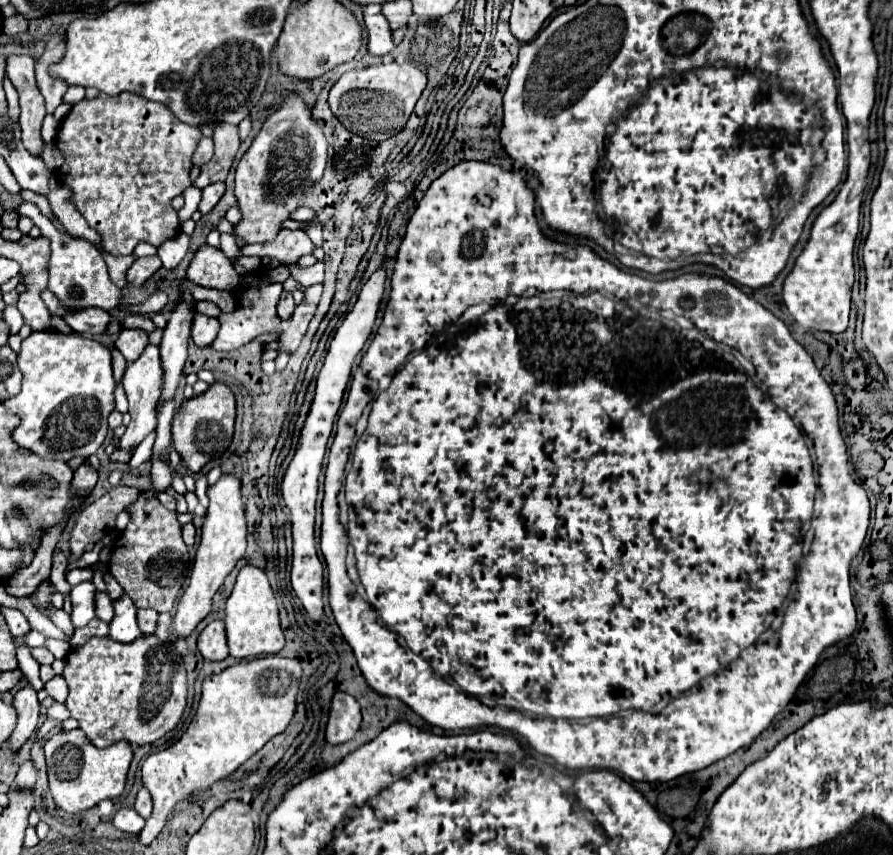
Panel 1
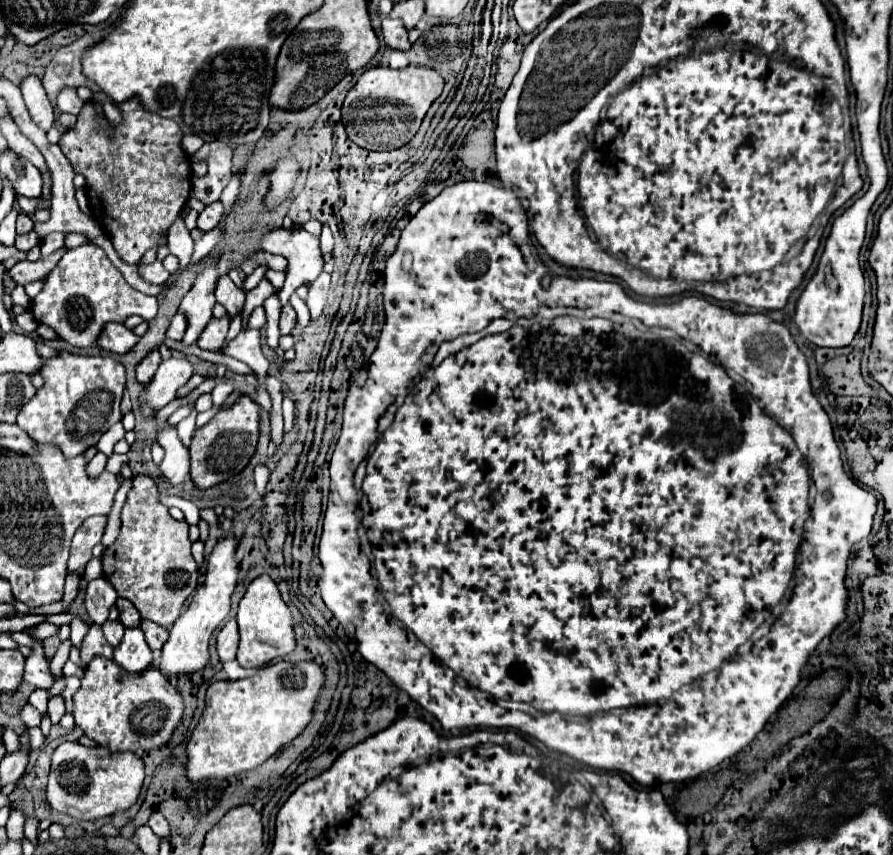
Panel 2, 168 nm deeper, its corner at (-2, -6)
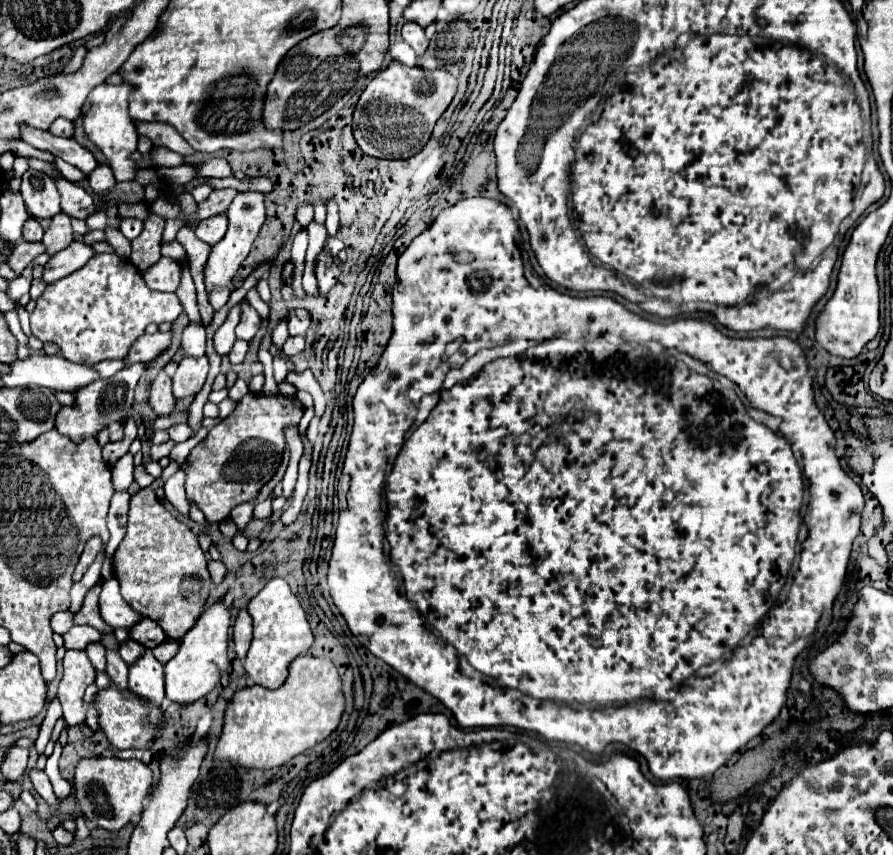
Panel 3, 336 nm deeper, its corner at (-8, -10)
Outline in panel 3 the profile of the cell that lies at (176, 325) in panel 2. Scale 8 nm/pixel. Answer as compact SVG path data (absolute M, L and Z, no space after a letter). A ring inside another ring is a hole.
M189 324L183 332L183 350L189 356L205 355L205 328L197 324Z

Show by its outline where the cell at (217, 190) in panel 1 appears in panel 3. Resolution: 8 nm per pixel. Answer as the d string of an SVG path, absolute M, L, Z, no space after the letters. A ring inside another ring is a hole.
M219 214L219 216L213 216L213 218L207 218L203 222L199 222L199 226L195 228L195 234L199 240L207 242L207 244L217 244L227 232L227 220L225 220L225 214Z

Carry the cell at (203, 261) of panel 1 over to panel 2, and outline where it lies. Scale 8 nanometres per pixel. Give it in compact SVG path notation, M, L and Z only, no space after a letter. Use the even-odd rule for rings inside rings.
M221 274L219 280L217 280L217 286L215 286L215 300L219 304L225 306L225 310L235 316L241 308L243 308L243 302L245 302L245 294L241 288L237 288L233 284L233 280L227 276L227 274Z

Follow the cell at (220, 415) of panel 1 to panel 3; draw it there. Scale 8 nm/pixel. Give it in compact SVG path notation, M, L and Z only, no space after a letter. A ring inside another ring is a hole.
M245 394L231 416L215 424L205 442L191 450L185 468L187 500L195 502L213 524L227 520L237 504L255 500L281 464L287 446L285 428L297 426L303 412L305 408L297 398L281 394Z

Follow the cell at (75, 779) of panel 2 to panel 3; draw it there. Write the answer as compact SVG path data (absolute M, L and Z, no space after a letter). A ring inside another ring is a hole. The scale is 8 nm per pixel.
M85 758L75 770L75 792L81 812L93 826L103 830L121 830L131 822L135 814L143 812L143 802L149 794L153 782L151 768L141 760L121 760L121 758Z

